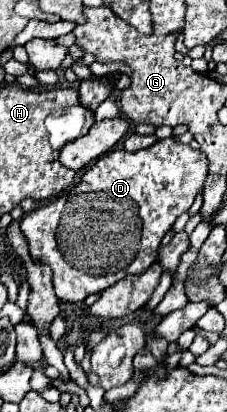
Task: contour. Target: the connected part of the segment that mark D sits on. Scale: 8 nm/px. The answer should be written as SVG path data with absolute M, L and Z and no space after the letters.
M166 138L166 140L158 140L154 146L146 148L146 150L138 150L138 152L126 152L126 150L112 150L108 154L104 154L102 158L98 158L86 172L84 176L80 178L80 182L76 186L72 186L70 190L62 192L56 200L28 212L22 222L20 222L20 228L28 240L28 248L30 248L30 254L34 260L40 260L44 264L48 264L52 268L52 282L54 282L54 290L56 290L56 296L60 300L66 300L66 302L80 302L84 300L88 294L92 292L102 292L104 288L116 284L118 280L122 280L124 276L128 274L140 274L146 270L146 266L154 264L156 258L158 258L158 246L160 246L160 240L164 238L164 234L172 228L172 224L176 222L176 218L182 214L182 212L188 212L188 208L194 204L194 198L198 196L198 192L202 192L204 188L204 180L208 176L208 160L206 156L200 152L200 150L192 150L188 144L178 144L174 142L172 138Z

